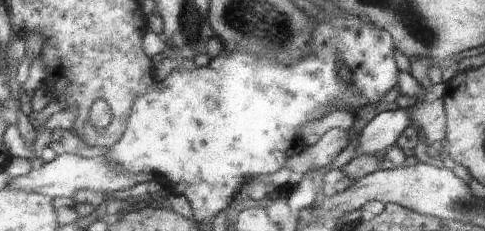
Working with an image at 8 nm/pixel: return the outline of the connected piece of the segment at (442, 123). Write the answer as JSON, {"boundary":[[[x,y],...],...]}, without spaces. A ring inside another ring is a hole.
{"boundary":[[[443,98],[432,103],[420,103],[405,109],[412,124],[418,124],[429,138],[429,142],[442,140],[446,135],[446,115]]]}

